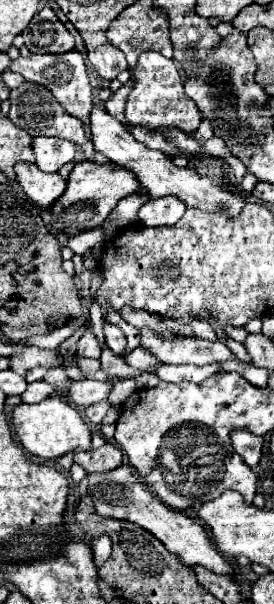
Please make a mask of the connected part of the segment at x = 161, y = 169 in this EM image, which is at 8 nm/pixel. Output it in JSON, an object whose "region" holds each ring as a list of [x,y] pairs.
{"region":[[[94,106],[90,112],[90,134],[92,134],[92,144],[94,148],[104,154],[110,162],[120,164],[128,170],[132,170],[138,180],[142,182],[142,186],[148,190],[150,198],[162,198],[162,196],[176,196],[180,198],[188,208],[200,208],[200,210],[224,210],[228,218],[236,218],[242,208],[244,208],[244,200],[228,190],[224,190],[222,186],[218,186],[212,178],[204,178],[198,176],[196,170],[190,168],[178,168],[172,164],[172,158],[162,154],[160,150],[150,150],[144,144],[136,142],[132,134],[128,134],[124,130],[124,126],[114,120],[106,108],[102,106]]]}

